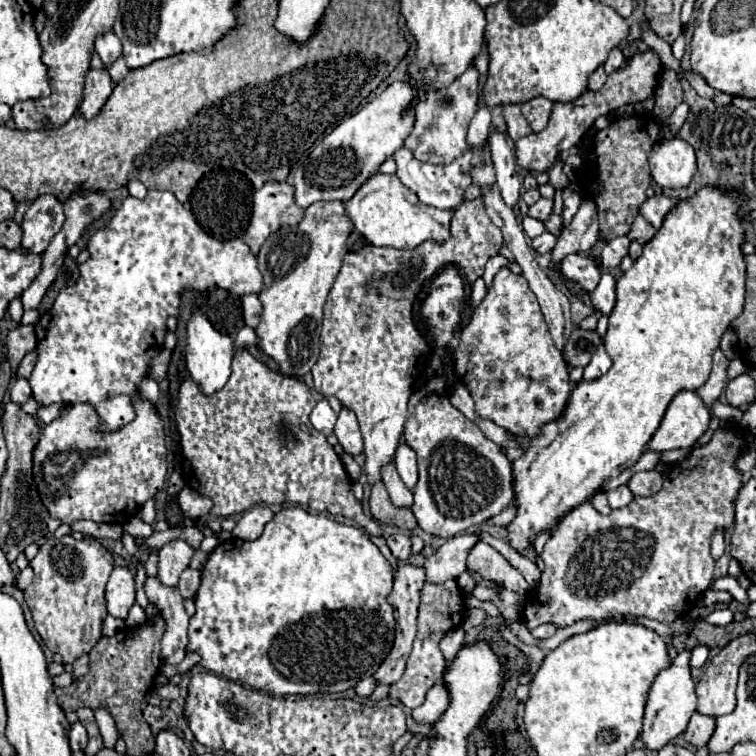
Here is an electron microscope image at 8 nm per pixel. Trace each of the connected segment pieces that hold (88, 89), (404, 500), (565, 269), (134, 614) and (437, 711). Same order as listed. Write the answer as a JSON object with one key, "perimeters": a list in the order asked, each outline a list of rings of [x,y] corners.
{"perimeters":[[[[92,69],[86,75],[86,87],[84,87],[84,103],[80,105],[80,115],[84,119],[92,119],[100,113],[100,109],[104,107],[106,99],[110,97],[114,89],[114,83],[108,75],[108,69]]],[[[394,463],[384,465],[382,481],[384,481],[386,491],[388,491],[388,495],[396,507],[412,507],[412,491],[400,481]]],[[[568,255],[564,261],[562,261],[562,275],[566,279],[572,279],[576,281],[584,291],[594,291],[598,281],[600,281],[600,275],[602,275],[602,269],[600,269],[600,263],[598,259],[594,259],[592,255]]],[[[134,603],[132,609],[130,609],[130,613],[128,613],[128,617],[126,617],[126,625],[134,629],[134,627],[140,627],[144,621],[146,621],[144,609],[142,609],[138,603]]],[[[438,679],[432,685],[432,689],[428,691],[424,705],[420,705],[420,707],[416,707],[412,711],[412,717],[414,717],[416,723],[432,725],[432,723],[436,723],[442,717],[442,713],[448,709],[448,705],[450,705],[450,697],[448,697],[446,681]]]]}

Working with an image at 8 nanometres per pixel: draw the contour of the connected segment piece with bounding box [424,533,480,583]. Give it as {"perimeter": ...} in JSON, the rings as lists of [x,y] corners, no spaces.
{"perimeter":[[[462,533],[448,539],[434,555],[428,557],[424,569],[426,579],[432,583],[442,583],[446,579],[454,579],[466,571],[466,557],[470,549],[480,541],[478,533]]]}

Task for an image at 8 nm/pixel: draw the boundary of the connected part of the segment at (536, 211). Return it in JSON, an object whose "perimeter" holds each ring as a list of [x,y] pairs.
{"perimeter":[[[538,199],[534,205],[528,207],[528,215],[544,221],[552,213],[552,205],[554,205],[554,201],[550,201],[550,199]]]}

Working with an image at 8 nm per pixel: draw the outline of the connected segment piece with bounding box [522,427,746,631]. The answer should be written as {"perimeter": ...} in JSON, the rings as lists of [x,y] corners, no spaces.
{"perimeter":[[[726,427],[726,429],[718,429],[712,437],[712,441],[708,445],[700,445],[700,447],[694,447],[690,457],[686,457],[684,461],[680,461],[680,475],[678,475],[678,465],[672,467],[670,473],[666,473],[664,477],[664,487],[654,493],[652,497],[634,497],[624,509],[620,511],[610,511],[608,515],[600,515],[590,503],[584,503],[584,505],[578,505],[574,511],[570,511],[556,527],[554,535],[548,539],[546,547],[544,547],[544,553],[540,555],[542,561],[544,561],[544,571],[540,575],[540,583],[538,587],[534,587],[530,591],[530,595],[526,597],[526,605],[524,605],[524,611],[522,611],[522,619],[526,623],[526,627],[532,631],[534,627],[542,625],[542,623],[554,623],[556,627],[566,627],[566,625],[572,625],[574,621],[578,619],[584,619],[584,617],[592,617],[592,619],[606,619],[606,617],[616,617],[616,615],[642,615],[642,617],[648,617],[648,619],[656,619],[660,623],[672,623],[676,621],[678,617],[682,617],[686,611],[690,611],[694,607],[694,603],[698,601],[698,597],[706,591],[706,587],[710,585],[712,581],[712,571],[714,571],[714,559],[710,555],[710,539],[712,539],[712,533],[716,527],[724,527],[728,529],[734,521],[734,497],[738,495],[738,489],[742,485],[742,473],[734,469],[734,459],[746,449],[746,437],[744,437],[744,431],[740,427]]]}

